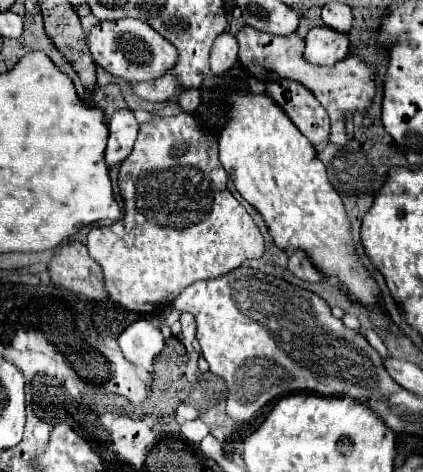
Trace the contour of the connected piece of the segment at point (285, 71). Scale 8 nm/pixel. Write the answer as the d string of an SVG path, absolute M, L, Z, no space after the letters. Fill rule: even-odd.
M243 26L235 34L239 42L239 62L257 78L257 80L295 80L303 84L311 94L321 102L321 106L329 112L331 118L331 134L329 142L333 144L345 144L347 134L345 134L345 110L355 112L355 110L365 110L373 96L375 96L375 80L373 80L373 68L365 64L363 60L355 56L347 56L345 60L337 62L335 66L313 66L305 62L303 58L303 48L305 40L297 34L287 34L287 36L275 36L267 34L261 30L255 30L251 26Z

